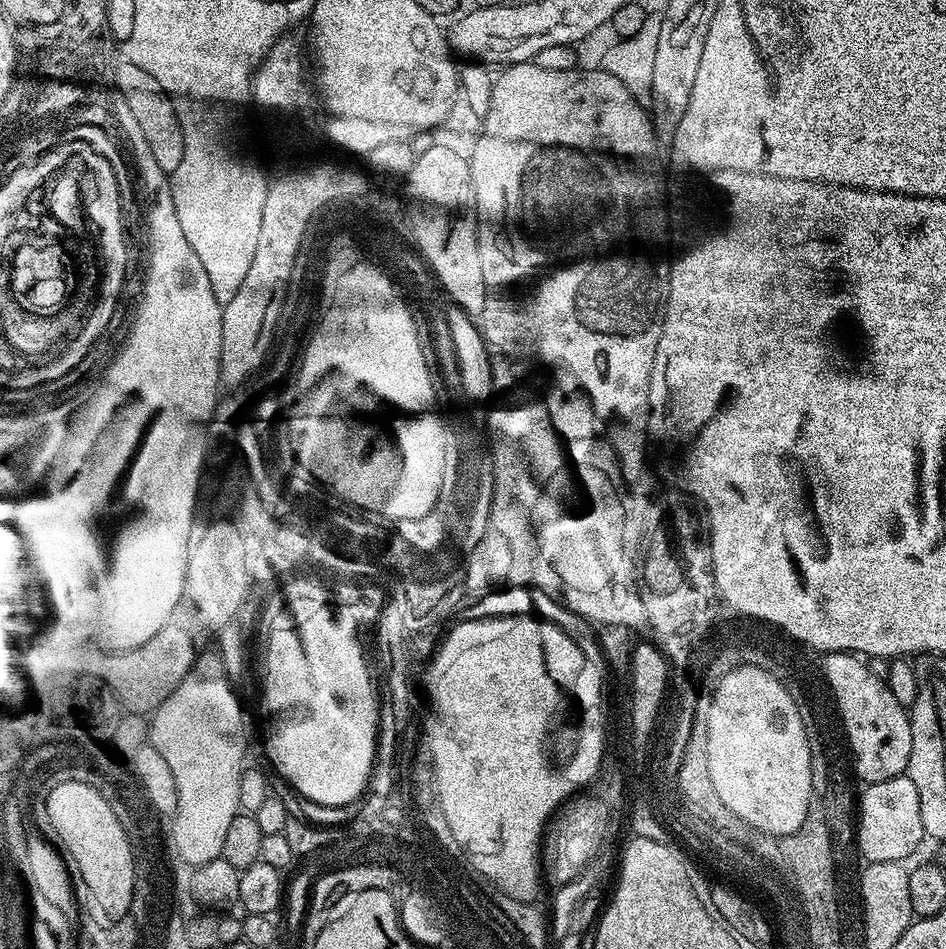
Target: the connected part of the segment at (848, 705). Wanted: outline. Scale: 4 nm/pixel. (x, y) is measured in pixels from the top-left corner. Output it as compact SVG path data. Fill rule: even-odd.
M829 652L822 661L830 670L832 688L837 688L840 696L840 709L848 719L848 733L856 736L856 756L860 760L860 772L867 777L866 784L886 782L886 778L905 775L912 749L909 709L895 700L887 683L881 677L879 680L859 655Z

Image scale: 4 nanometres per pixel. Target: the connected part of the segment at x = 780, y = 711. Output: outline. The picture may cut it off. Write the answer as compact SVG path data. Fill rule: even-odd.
M742 665L729 672L724 672L721 675L721 684L713 692L709 714L708 750L712 754L712 781L714 781L714 790L720 791L721 798L728 800L728 805L736 808L738 815L744 816L745 822L760 824L760 828L768 828L768 832L792 832L792 828L796 828L796 824L800 824L800 820L804 820L808 813L811 798L810 742L804 737L804 728L800 728L800 717L796 717L791 702L787 701L786 697L780 692L781 683L782 681L775 677L774 674L764 669L759 669L758 666Z

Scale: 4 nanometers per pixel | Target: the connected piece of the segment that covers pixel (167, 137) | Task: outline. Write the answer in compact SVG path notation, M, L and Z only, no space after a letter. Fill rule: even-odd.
M127 62L121 63L115 69L114 79L120 87L119 99L130 106L142 134L146 137L146 144L150 146L150 154L154 154L154 162L166 174L178 170L182 163L182 154L186 154L186 142L182 134L182 126L178 122L178 108L171 96L162 90L162 86L151 74L146 74L142 66L134 66Z

